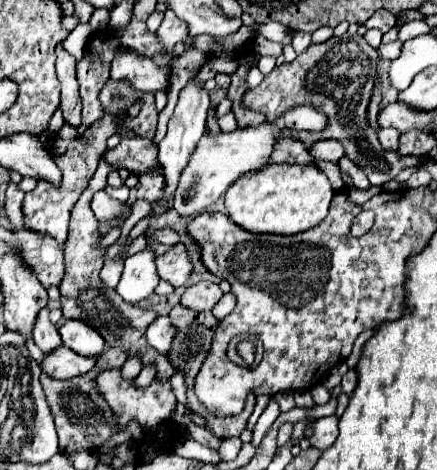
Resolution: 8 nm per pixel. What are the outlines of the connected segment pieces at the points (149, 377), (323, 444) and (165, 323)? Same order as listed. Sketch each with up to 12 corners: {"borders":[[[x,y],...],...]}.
{"borders":[[[155,365],[143,367],[135,383],[145,387],[155,379]],[[335,415],[315,421],[311,447],[325,451],[339,435]],[[157,317],[147,329],[149,345],[169,355],[175,327]]]}

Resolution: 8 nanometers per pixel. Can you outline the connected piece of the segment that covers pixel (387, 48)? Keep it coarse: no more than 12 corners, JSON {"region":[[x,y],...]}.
{"region":[[401,41],[381,45],[379,53],[383,59],[393,61],[399,57],[399,49],[403,47]]}

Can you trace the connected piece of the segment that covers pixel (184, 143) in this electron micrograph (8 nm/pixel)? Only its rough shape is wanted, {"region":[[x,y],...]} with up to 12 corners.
{"region":[[195,79],[181,89],[159,143],[165,195],[205,133],[209,93]]}

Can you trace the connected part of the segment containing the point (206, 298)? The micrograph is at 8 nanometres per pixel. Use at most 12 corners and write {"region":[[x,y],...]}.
{"region":[[215,283],[185,289],[181,303],[195,313],[211,311],[221,299]]}

